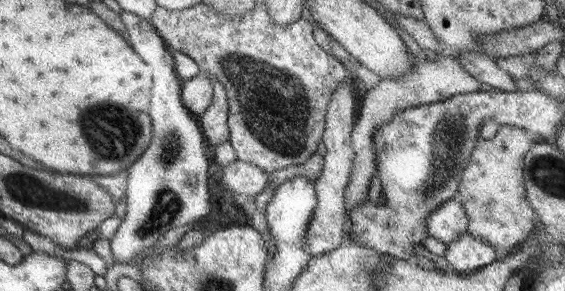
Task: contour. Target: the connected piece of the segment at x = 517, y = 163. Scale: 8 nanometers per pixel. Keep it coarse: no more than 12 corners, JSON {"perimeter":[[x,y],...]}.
{"perimeter":[[503,125],[479,138],[455,199],[469,234],[505,259],[537,214],[523,159],[537,139]]}

